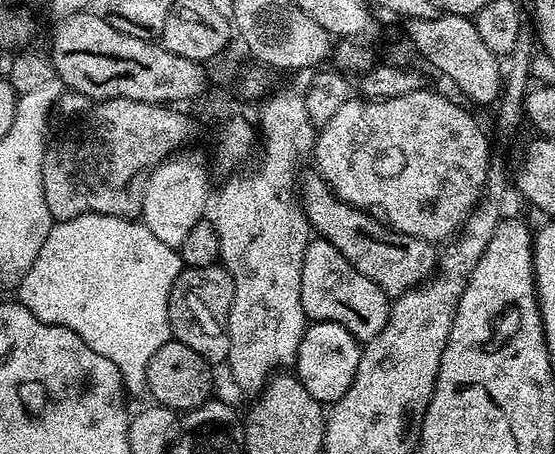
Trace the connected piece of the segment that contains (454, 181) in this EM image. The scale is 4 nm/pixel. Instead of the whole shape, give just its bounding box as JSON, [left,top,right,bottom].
[312,88,492,244]

